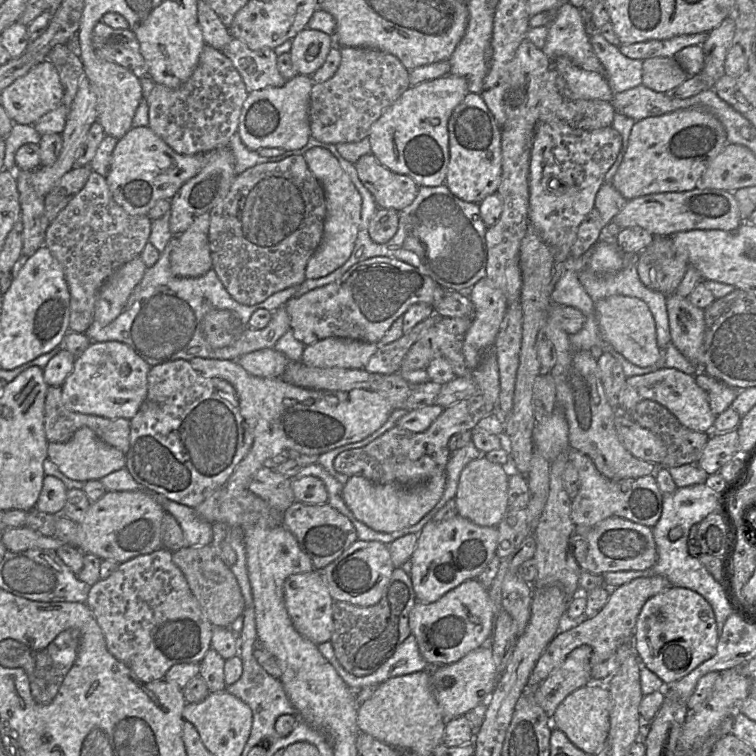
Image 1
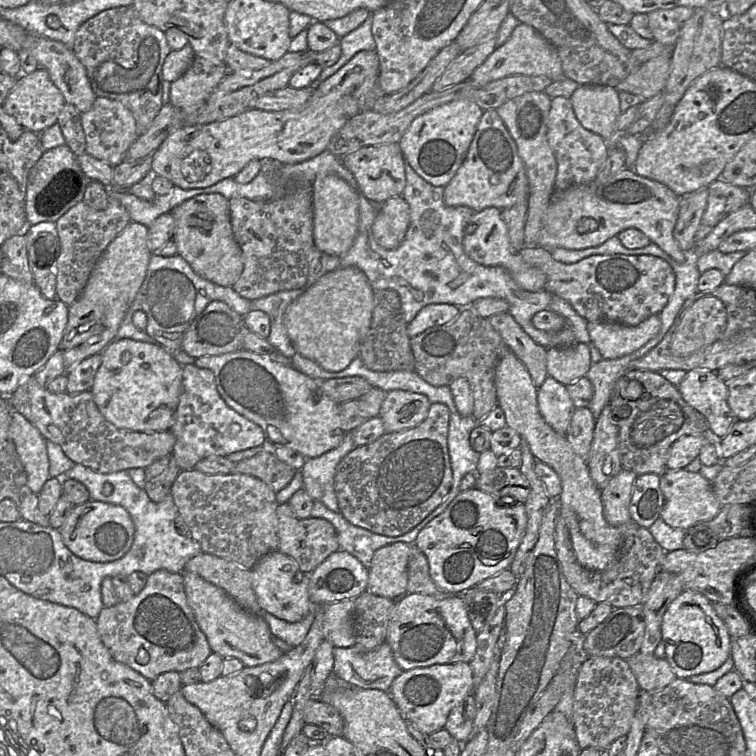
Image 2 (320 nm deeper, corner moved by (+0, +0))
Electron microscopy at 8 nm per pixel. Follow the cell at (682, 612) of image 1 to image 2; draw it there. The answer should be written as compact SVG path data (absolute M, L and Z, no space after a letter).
M684 590L667 608L661 625L665 658L677 678L709 673L722 666L731 655L731 636L712 602L700 592Z

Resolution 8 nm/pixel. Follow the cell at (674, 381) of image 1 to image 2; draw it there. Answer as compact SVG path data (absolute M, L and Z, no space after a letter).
M691 370L678 390L691 407L705 416L714 438L725 437L738 420L728 404L727 383L716 372Z

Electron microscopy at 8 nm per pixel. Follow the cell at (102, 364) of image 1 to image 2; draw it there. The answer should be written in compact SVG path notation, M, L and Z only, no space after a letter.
M128 338L109 343L101 357L90 392L105 419L134 432L169 431L179 402L183 366L161 345Z

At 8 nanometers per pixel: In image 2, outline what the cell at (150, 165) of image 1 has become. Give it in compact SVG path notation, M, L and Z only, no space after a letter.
M360 51L336 73L315 84L310 100L298 110L269 112L253 108L223 121L181 127L172 132L153 152L151 173L168 179L182 189L206 188L225 178L233 178L253 160L273 159L282 164L298 164L314 158L328 149L331 138L349 119L361 112L351 93L367 77L378 77L379 73L380 62L376 51Z

